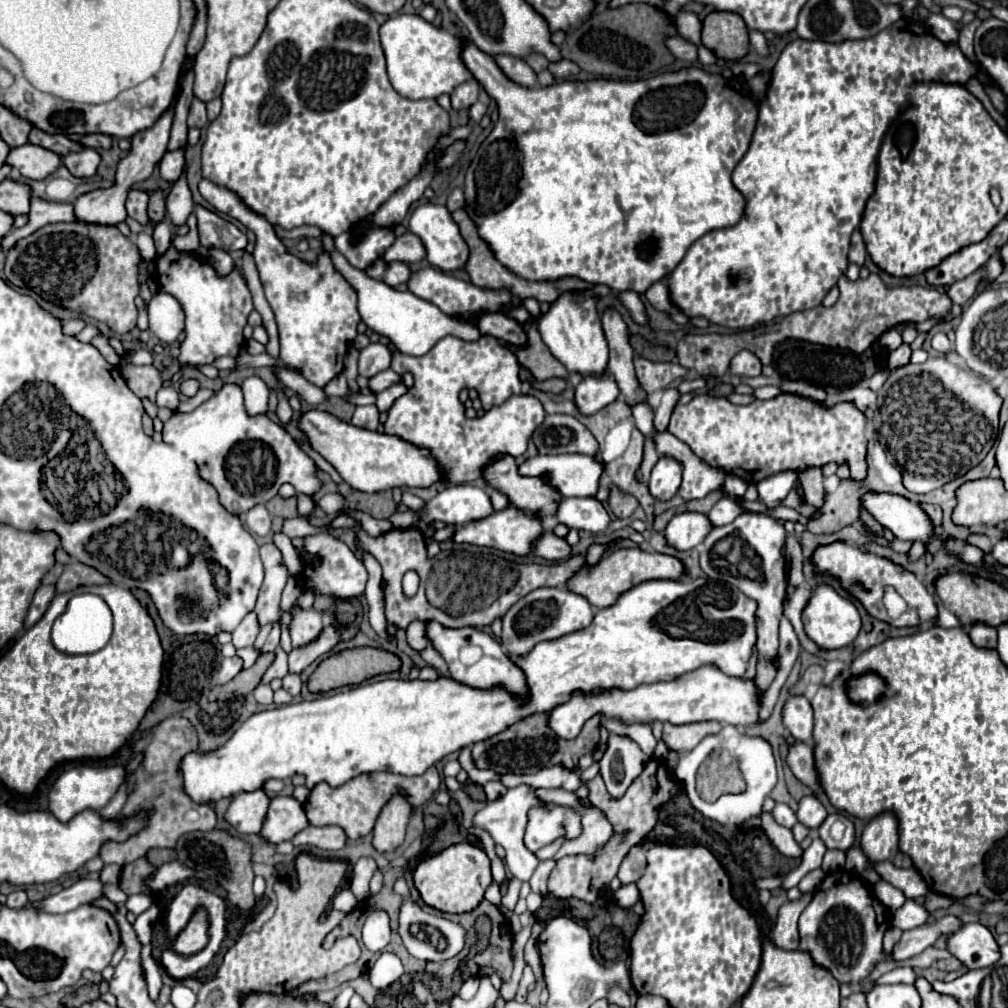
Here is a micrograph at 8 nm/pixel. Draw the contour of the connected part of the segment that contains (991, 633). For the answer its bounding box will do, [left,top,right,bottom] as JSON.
[969,623,997,649]

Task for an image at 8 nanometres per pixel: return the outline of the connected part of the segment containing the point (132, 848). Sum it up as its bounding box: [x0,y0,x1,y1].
[101,715,215,865]

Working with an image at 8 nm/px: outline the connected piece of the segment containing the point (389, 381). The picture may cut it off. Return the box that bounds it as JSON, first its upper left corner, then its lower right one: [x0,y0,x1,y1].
[369,369,401,393]

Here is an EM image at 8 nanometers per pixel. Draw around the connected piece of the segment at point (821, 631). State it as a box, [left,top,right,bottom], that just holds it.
[801,585,861,649]

